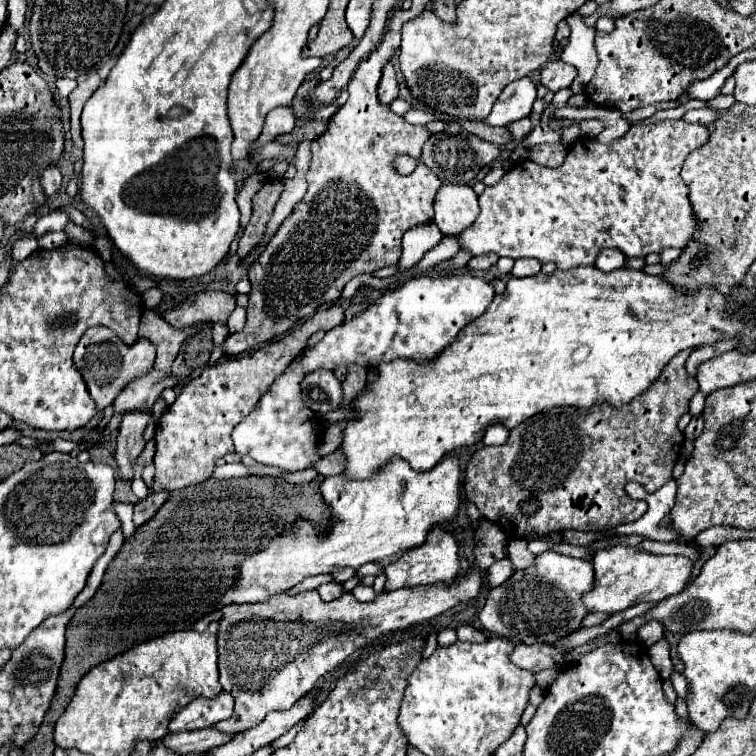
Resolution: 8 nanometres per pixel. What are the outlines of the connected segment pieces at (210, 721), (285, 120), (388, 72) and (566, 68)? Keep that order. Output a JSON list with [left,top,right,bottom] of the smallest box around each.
[[169,691,233,733],[253,107,295,149],[379,61,399,105],[539,61,577,93]]

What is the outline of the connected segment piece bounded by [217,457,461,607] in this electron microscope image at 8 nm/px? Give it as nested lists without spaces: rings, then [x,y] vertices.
[[[393,457],[379,469],[377,475],[373,475],[365,481],[355,481],[347,475],[327,477],[321,483],[321,493],[333,513],[333,521],[329,525],[329,535],[317,533],[309,521],[297,521],[297,525],[293,529],[285,531],[269,547],[247,555],[239,563],[239,567],[237,567],[239,585],[229,589],[227,593],[223,593],[221,603],[217,607],[223,607],[223,605],[235,603],[235,601],[237,603],[265,601],[269,595],[283,593],[283,591],[295,587],[305,577],[329,573],[333,567],[355,567],[357,569],[369,561],[381,561],[385,557],[391,557],[391,555],[397,555],[401,551],[421,545],[433,525],[449,523],[453,519],[453,515],[457,513],[459,503],[461,503],[459,479],[461,479],[461,469],[459,469],[459,459],[455,459],[455,457],[445,457],[439,465],[435,465],[431,471],[425,471],[425,473],[417,473],[403,459]]]

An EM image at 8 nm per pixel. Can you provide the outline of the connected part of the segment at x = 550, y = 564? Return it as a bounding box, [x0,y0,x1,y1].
[479,551,595,643]

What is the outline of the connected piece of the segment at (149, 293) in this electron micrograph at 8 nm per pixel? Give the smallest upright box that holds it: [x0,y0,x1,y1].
[142,288,163,309]

